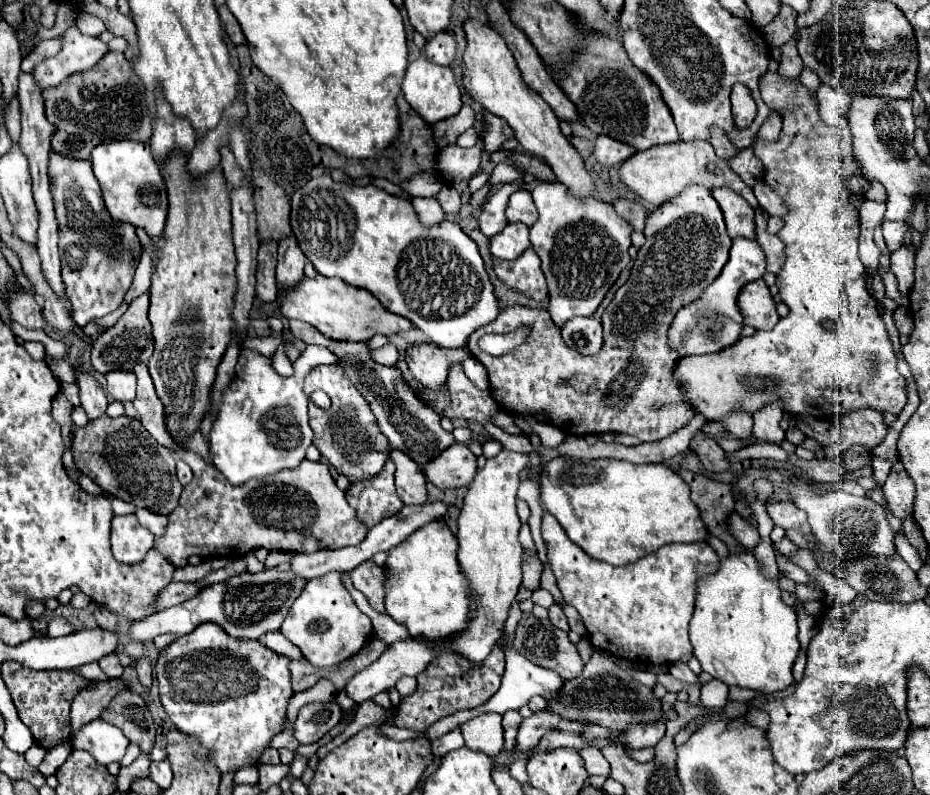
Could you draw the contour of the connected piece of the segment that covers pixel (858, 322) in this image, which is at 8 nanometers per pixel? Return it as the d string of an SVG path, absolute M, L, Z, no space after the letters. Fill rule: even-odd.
M765 74L759 88L761 98L783 118L779 142L765 142L761 138L755 138L753 148L765 166L763 180L777 194L781 194L781 198L789 206L789 214L783 218L785 226L777 234L785 242L787 254L783 270L777 274L777 286L781 300L789 306L789 314L781 318L773 330L759 330L749 338L739 338L737 344L731 344L731 348L723 348L723 352L713 352L711 356L703 354L681 358L675 368L675 378L679 380L683 390L687 390L687 398L709 422L723 420L723 416L731 414L731 408L743 408L743 412L755 414L759 408L769 406L777 400L789 414L807 414L815 418L823 418L825 414L839 418L861 408L873 408L879 412L901 412L907 402L905 378L897 372L897 358L885 322L877 310L877 302L865 288L867 274L863 262L857 256L859 214L857 208L849 202L851 192L839 182L839 178L859 174L859 168L851 156L851 132L841 132L839 128L827 126L819 118L813 94L803 84L789 84L779 74ZM823 320L833 320L837 328L827 330L823 326ZM747 374L777 376L783 380L783 384L769 392L751 392L747 386L743 388L743 384L739 384L741 376Z

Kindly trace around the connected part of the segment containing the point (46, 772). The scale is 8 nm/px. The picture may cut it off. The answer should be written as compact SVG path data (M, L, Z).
M59 744L57 748L49 750L47 756L45 756L41 766L39 766L39 772L43 776L51 776L57 772L57 768L67 760L67 756L71 754L71 744Z

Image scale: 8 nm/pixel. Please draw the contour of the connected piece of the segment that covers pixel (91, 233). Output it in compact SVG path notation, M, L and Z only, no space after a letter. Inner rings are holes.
M51 152L47 172L49 172L49 180L51 180L55 218L59 224L59 250L61 250L61 262L63 262L63 282L67 286L67 294L69 294L69 300L73 304L73 318L79 326L85 326L87 322L91 322L95 318L103 318L105 314L117 310L123 304L125 294L131 286L135 268L137 268L139 258L141 258L141 244L139 244L139 238L135 234L135 226L125 224L125 222L117 222L117 220L107 218L107 216L105 218L95 216L95 212L91 210L93 190L101 190L95 174L91 170L91 160L71 160L71 158L65 158L65 156ZM69 246L77 246L77 248L83 246L81 252L85 256L67 256L65 250Z

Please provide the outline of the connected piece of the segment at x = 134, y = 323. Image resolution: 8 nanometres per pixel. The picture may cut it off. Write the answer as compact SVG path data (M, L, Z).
M141 294L135 298L127 312L119 318L119 322L103 332L91 348L91 360L93 368L101 374L107 374L111 370L133 370L135 364L147 362L153 354L153 336L151 336L151 324L147 320L147 310L149 310L149 294Z

